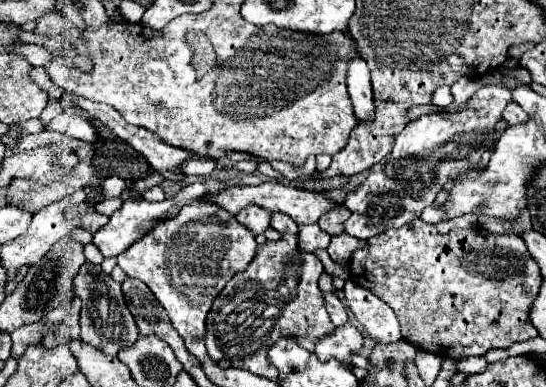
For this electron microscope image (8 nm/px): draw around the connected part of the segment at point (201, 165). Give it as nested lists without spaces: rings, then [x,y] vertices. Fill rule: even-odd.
[[[189,161],[189,163],[183,165],[183,171],[187,175],[203,175],[203,177],[209,177],[213,169],[215,169],[215,163],[213,161]]]

